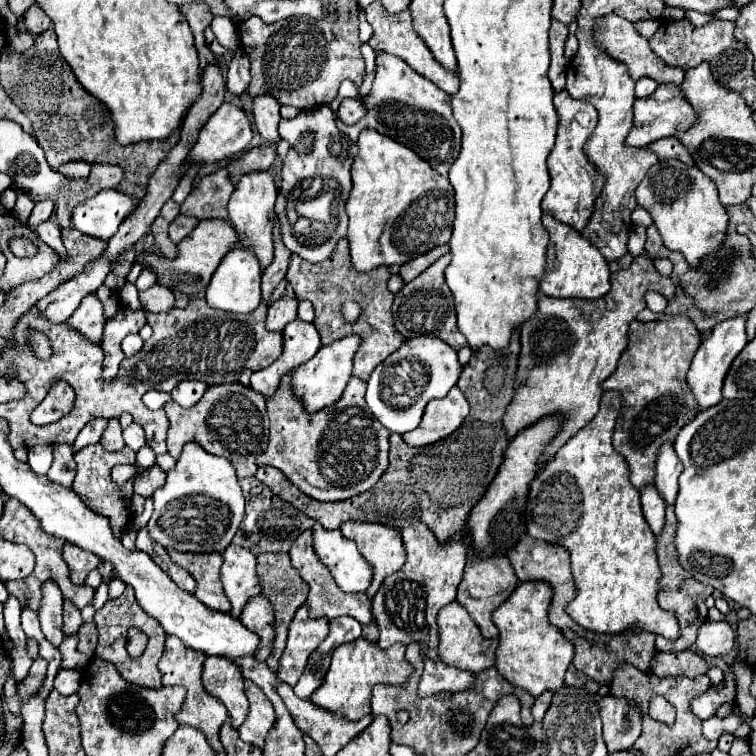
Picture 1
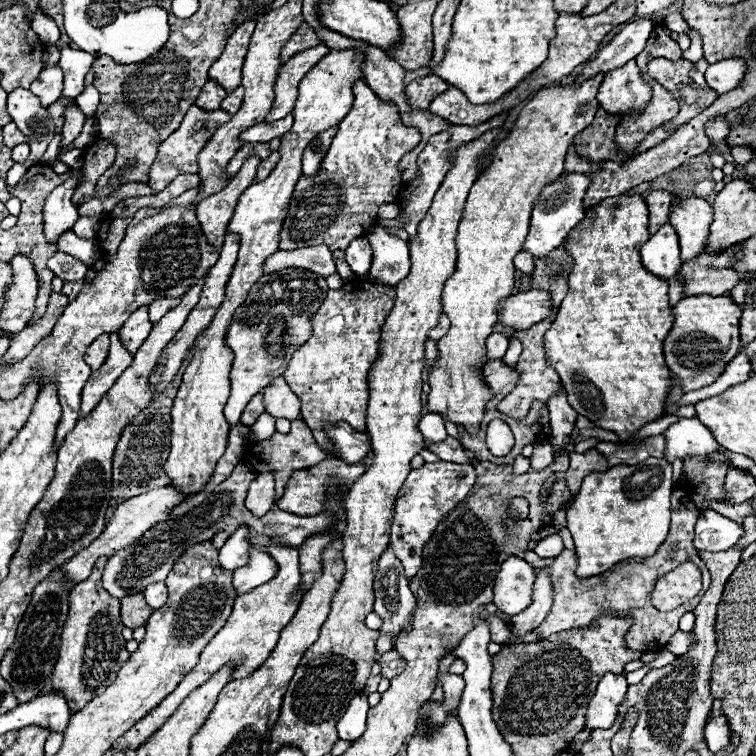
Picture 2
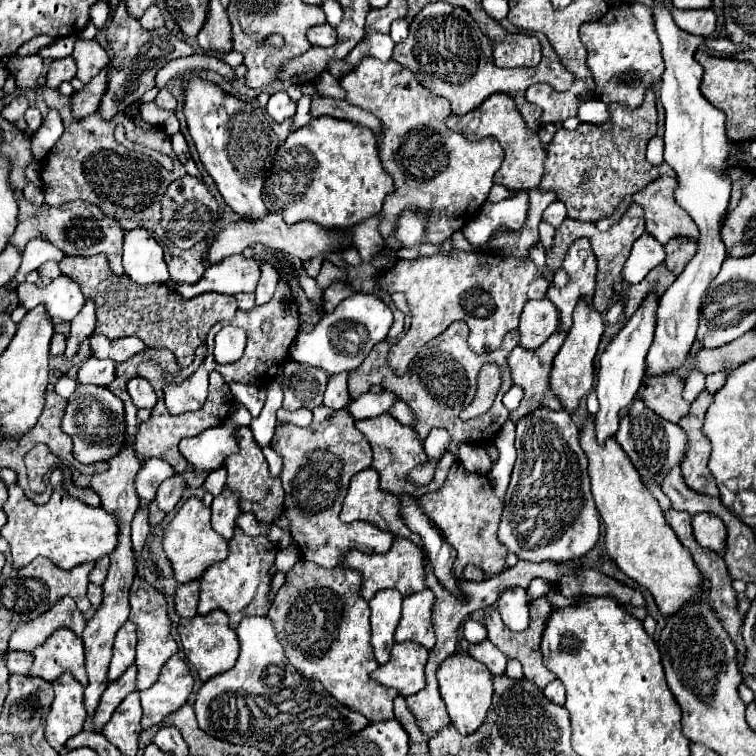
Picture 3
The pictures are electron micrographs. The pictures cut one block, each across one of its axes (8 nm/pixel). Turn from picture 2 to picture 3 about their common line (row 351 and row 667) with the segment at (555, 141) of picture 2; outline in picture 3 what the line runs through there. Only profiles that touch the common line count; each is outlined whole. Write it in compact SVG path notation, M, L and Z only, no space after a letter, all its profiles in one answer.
M454 652L440 664L436 678L438 678L440 694L446 704L448 716L450 716L452 724L456 726L456 730L462 734L470 734L470 732L478 730L480 724L484 722L484 716L486 716L486 712L490 708L490 700L492 700L492 676L490 676L488 668L484 668L484 664L480 664L478 660L472 660L472 656L468 656L468 654Z

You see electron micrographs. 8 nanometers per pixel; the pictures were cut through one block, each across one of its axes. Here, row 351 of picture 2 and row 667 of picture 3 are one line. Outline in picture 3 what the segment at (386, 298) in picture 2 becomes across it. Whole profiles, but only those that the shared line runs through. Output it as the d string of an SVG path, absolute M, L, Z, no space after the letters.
M300 560L286 574L286 582L278 590L268 616L276 624L290 664L302 676L318 680L340 704L362 712L370 722L380 722L394 718L392 700L398 692L370 680L378 662L370 646L370 606L360 596L360 590L362 574L358 570L344 566L326 570Z

